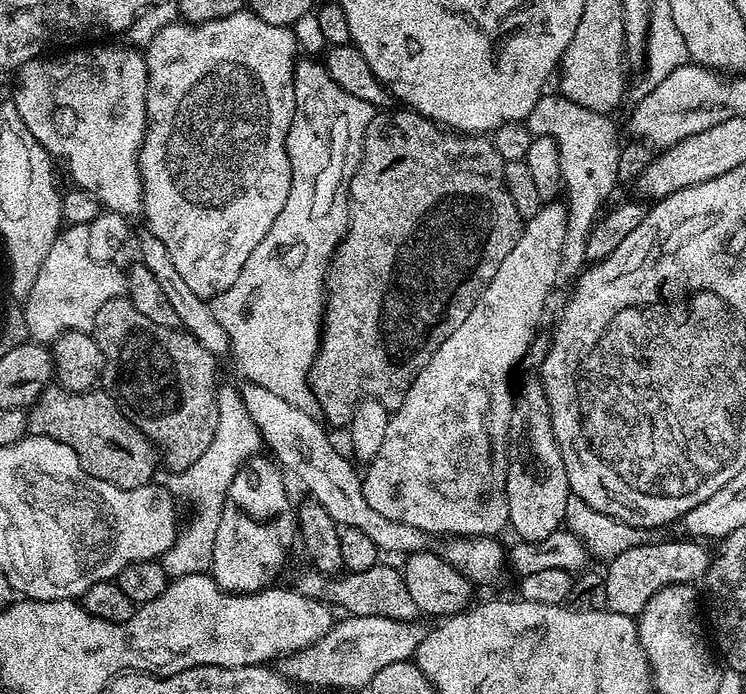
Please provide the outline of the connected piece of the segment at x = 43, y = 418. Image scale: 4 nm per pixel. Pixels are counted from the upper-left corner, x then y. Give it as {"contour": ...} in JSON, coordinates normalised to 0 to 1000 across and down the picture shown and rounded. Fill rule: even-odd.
{"contour":[[[66,556],[60,559],[58,568],[48,575],[48,581],[42,584],[38,601],[38,622],[46,628],[60,628],[62,631],[72,631],[78,637],[83,637],[88,643],[94,643],[94,648],[99,648],[99,654],[105,654],[105,660],[110,666],[110,677],[115,677],[118,686],[131,689],[137,695],[147,695],[160,703],[184,703],[192,697],[200,696],[205,690],[204,686],[209,680],[209,669],[212,674],[212,653],[205,640],[197,634],[182,615],[172,607],[164,597],[164,591],[153,579],[153,573],[138,562],[119,562],[117,565],[92,565],[90,559],[79,556]]]}

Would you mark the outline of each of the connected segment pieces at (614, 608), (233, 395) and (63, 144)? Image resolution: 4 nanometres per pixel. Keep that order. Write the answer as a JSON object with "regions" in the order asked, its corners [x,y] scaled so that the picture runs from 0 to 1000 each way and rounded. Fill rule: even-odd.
{"regions":[[[[865,781],[845,793],[834,793],[822,807],[814,808],[812,839],[814,880],[835,888],[857,889],[866,867],[882,850],[905,841],[928,841],[928,823],[933,818],[933,790],[928,784],[874,784]]],[[[296,563],[290,578],[292,579],[292,614],[287,625],[287,637],[276,643],[276,654],[271,654],[271,660],[265,660],[260,671],[229,687],[228,707],[243,728],[252,726],[253,744],[252,756],[248,761],[245,756],[237,765],[236,780],[217,803],[227,833],[253,830],[267,824],[277,826],[283,820],[287,769],[292,769],[292,746],[298,746],[298,729],[308,706],[308,695],[314,695],[314,683],[319,683],[319,677],[326,674],[328,666],[342,659],[351,646],[349,622],[327,588],[323,566]]],[[[155,63],[123,68],[129,66],[107,66],[87,73],[91,75],[87,81],[75,81],[71,86],[50,84],[35,89],[19,105],[21,128],[13,144],[21,151],[24,164],[29,164],[35,187],[46,193],[64,223],[91,235],[97,265],[103,272],[119,277],[143,304],[177,314],[190,300],[185,223],[193,203],[193,189],[198,184],[194,144],[198,97],[193,89],[194,76],[181,75],[177,69],[160,69]]]]}

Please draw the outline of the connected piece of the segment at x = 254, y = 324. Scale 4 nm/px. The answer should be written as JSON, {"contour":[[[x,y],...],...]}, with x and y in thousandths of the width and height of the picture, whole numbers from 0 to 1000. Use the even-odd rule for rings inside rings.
{"contour":[[[424,92],[398,97],[397,163],[383,199],[391,241],[383,297],[378,297],[373,314],[367,314],[367,326],[362,326],[357,343],[340,354],[340,366],[335,366],[314,412],[282,432],[286,457],[302,476],[308,513],[316,517],[316,530],[328,542],[328,549],[334,555],[355,558],[405,589],[417,589],[421,582],[418,561],[413,558],[413,535],[429,506],[440,380],[466,333],[466,264],[483,238],[491,182],[500,166],[496,147],[485,147],[485,141],[464,135],[448,112],[436,108],[430,94],[429,98]]]}

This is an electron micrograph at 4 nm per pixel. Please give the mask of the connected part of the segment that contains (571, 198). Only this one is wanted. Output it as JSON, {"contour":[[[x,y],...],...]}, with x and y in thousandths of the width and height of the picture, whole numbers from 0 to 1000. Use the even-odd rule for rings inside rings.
{"contour":[[[731,135],[716,153],[716,159],[710,159],[705,174],[705,183],[714,197],[735,195],[743,202],[752,225],[753,277],[756,282],[761,281],[761,324],[751,362],[751,398],[756,401],[779,396],[786,380],[788,333],[800,316],[810,287],[828,269],[828,231],[834,202],[826,197],[820,170],[819,166],[777,153],[756,137]]]}

